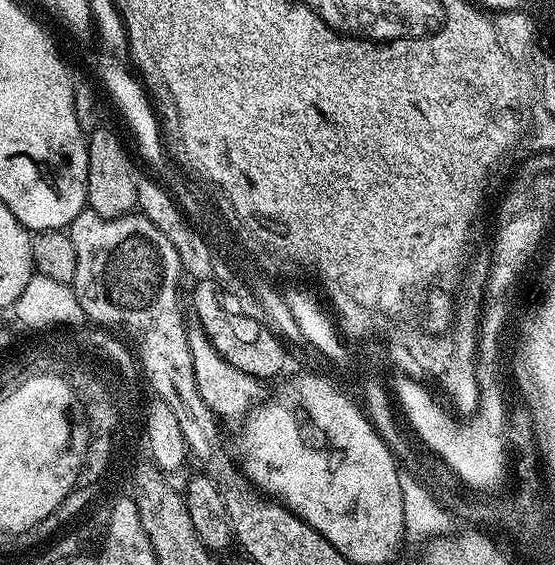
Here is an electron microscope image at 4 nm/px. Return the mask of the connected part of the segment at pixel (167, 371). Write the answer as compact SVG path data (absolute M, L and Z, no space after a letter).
M106 299L100 301L100 317L95 317L93 322L98 325L110 325L109 323L119 323L128 334L134 338L133 346L136 348L137 358L140 360L141 370L147 375L150 374L150 383L154 386L154 391L161 402L166 403L172 413L176 413L176 421L180 423L180 433L184 437L190 437L194 433L188 433L188 423L194 419L198 413L191 404L185 403L180 397L178 385L174 383L172 371L178 369L172 363L178 363L180 369L184 369L184 374L190 375L192 368L184 367L182 363L190 363L190 351L186 347L187 324L182 324L183 308L180 305L170 305L170 309L164 309L160 313L148 313L142 309L142 313L130 313L128 309L116 309L112 303Z

